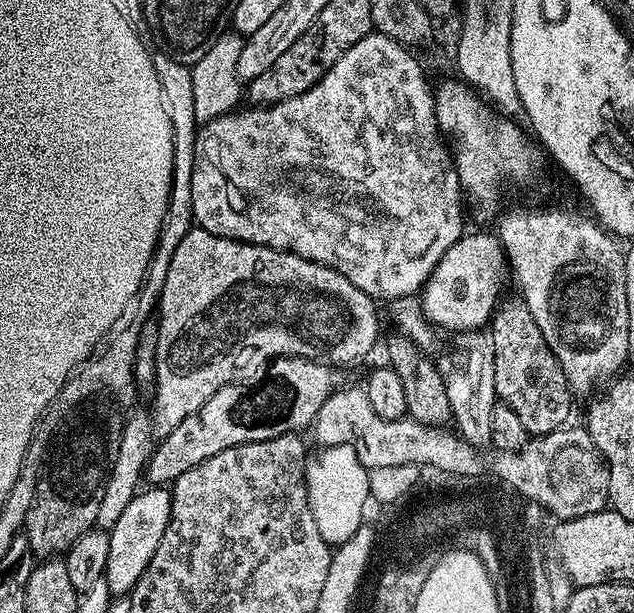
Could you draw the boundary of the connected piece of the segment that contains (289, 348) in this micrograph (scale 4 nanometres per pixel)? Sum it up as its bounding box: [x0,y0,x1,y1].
[157,226,380,413]

